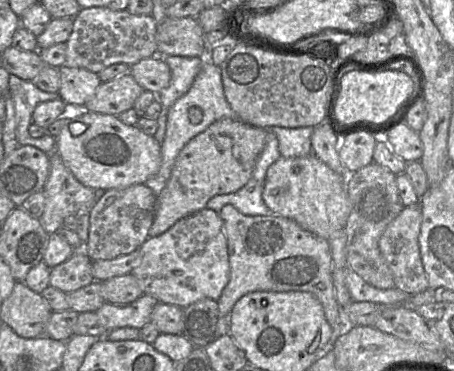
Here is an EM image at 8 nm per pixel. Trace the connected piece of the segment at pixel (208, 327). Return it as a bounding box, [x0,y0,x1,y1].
[182,298,221,348]

